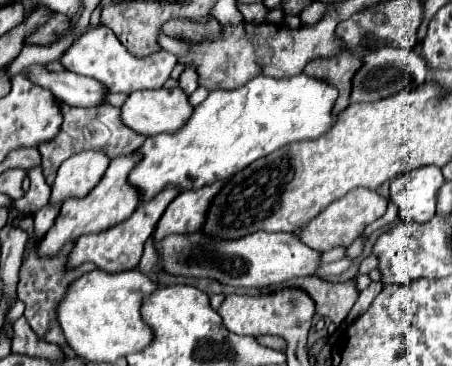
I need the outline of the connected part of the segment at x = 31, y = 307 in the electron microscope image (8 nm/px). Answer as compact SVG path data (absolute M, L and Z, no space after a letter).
M69 242L69 246L65 246L65 250L57 256L57 258L39 258L35 252L35 246L29 254L29 258L23 260L21 272L19 272L19 286L17 286L17 296L25 302L25 318L31 326L31 330L45 342L53 342L57 346L67 346L65 336L61 334L61 326L57 326L57 302L63 298L63 292L69 288L69 282L81 278L81 274L89 272L91 268L95 268L93 264L83 264L77 270L65 272L65 262L67 262L67 254L71 252L73 242Z

